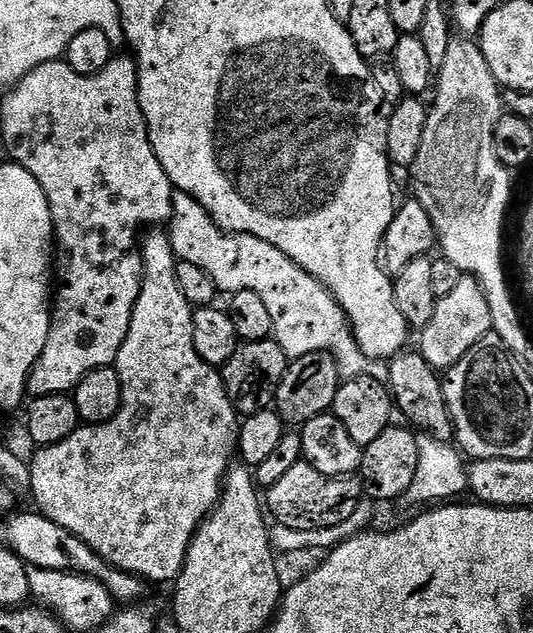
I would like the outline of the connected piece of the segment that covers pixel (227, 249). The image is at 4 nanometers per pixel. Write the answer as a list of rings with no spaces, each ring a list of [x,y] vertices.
[[[174,191],[173,194],[173,213],[169,216],[167,235],[173,247],[173,255],[177,257],[178,261],[191,262],[191,266],[200,266],[210,276],[211,282],[215,282],[218,293],[232,294],[251,290],[255,294],[259,294],[259,298],[263,298],[263,303],[267,305],[267,311],[271,313],[272,339],[277,341],[278,346],[283,349],[290,361],[303,358],[307,354],[330,352],[337,364],[337,371],[342,377],[370,376],[382,382],[388,381],[388,367],[382,361],[372,360],[367,358],[367,354],[363,354],[359,342],[353,336],[349,317],[343,314],[343,310],[335,302],[333,295],[325,289],[325,285],[320,284],[311,274],[307,274],[307,270],[303,270],[303,266],[299,266],[294,260],[287,258],[287,254],[283,254],[283,250],[275,250],[275,246],[271,246],[271,242],[263,242],[263,238],[252,236],[246,232],[224,232],[211,218],[211,214],[207,214],[207,210],[203,210],[203,206],[199,206],[199,202],[195,202],[195,198],[178,191]]]

